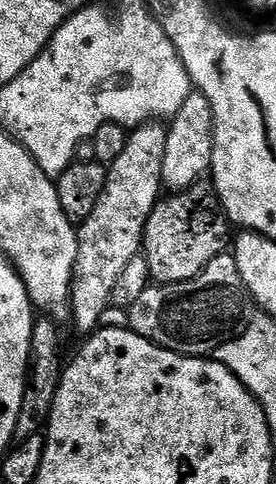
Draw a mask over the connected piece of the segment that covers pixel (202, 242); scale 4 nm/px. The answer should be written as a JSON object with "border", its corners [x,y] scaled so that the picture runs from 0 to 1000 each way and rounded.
{"border":[[[717,374],[670,395],[569,413],[525,467],[518,525],[558,587],[692,581],[786,527],[819,525],[837,502],[837,463],[801,426],[801,409],[757,374]]]}

